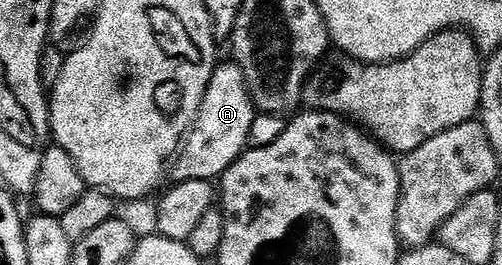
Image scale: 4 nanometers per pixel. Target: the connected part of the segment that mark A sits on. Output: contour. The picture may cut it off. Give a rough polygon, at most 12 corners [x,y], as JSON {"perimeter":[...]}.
{"perimeter":[[234,60],[216,65],[175,182],[222,179],[257,107]]}

